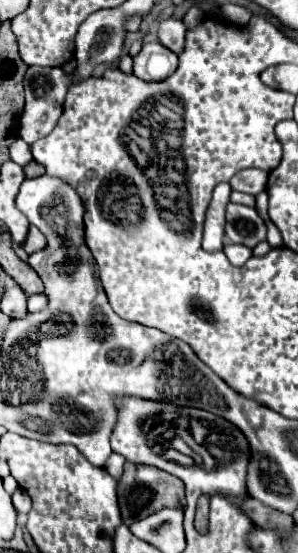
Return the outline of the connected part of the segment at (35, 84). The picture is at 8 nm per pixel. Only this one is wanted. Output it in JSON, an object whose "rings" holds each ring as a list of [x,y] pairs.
{"rings":[[[28,67],[24,75],[24,93],[26,105],[24,113],[19,119],[18,134],[28,145],[36,142],[40,137],[49,135],[57,125],[58,117],[64,107],[64,97],[72,79],[60,67]]]}

